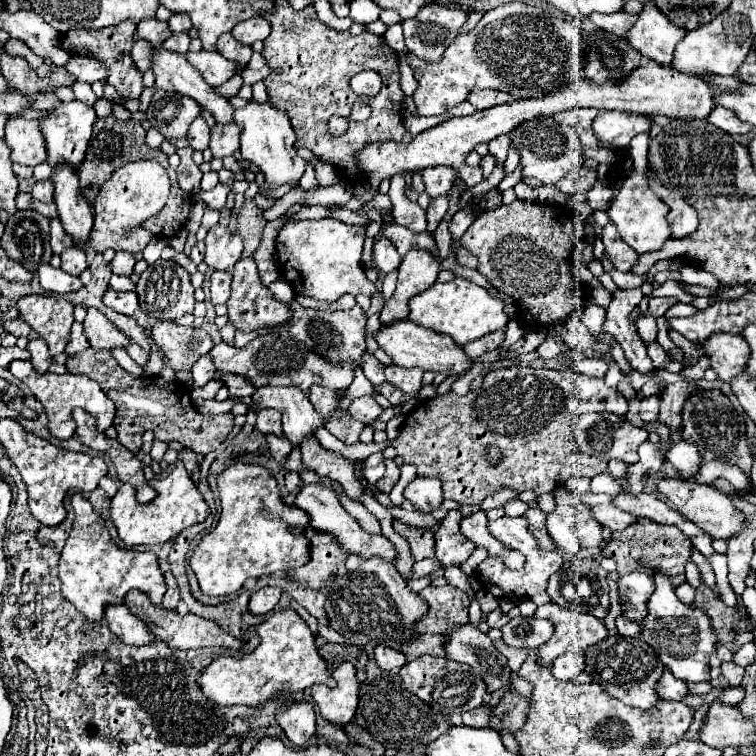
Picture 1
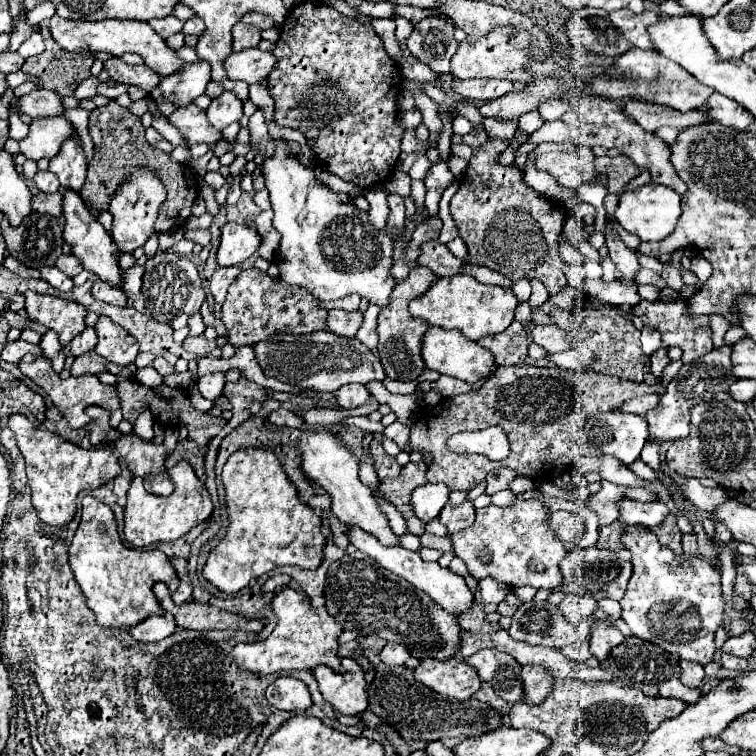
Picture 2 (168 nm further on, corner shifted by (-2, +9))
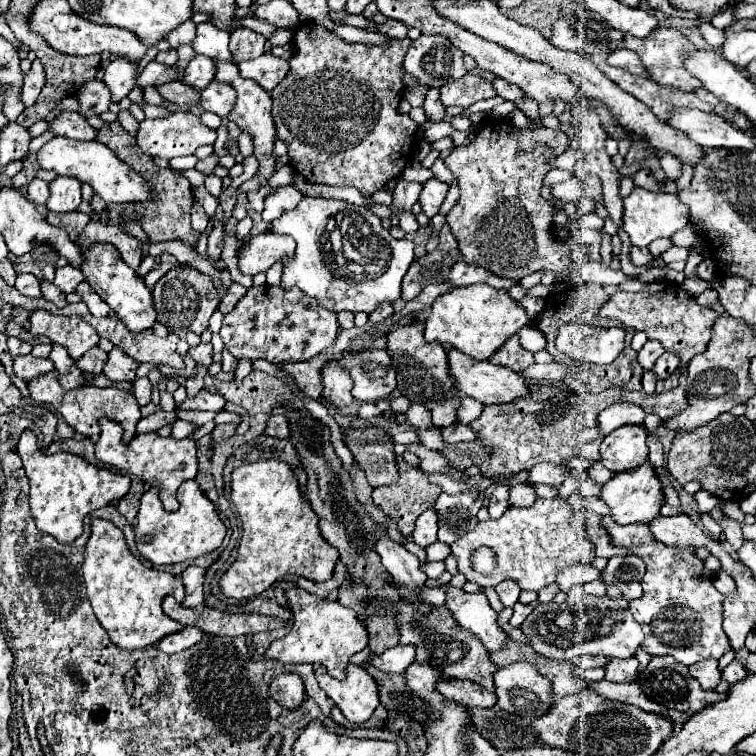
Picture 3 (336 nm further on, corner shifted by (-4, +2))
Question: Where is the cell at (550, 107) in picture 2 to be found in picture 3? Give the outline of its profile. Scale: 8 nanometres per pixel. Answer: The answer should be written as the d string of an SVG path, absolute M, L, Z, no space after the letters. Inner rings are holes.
M495 77L495 79L493 79L493 87L495 87L495 91L497 91L503 99L507 99L507 101L515 101L515 99L519 99L521 93L523 93L521 87L517 87L517 85L501 79L501 77Z

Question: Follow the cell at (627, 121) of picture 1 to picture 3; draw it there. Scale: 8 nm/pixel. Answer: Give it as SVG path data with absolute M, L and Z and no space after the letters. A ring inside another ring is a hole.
M675 109L667 121L671 127L681 129L689 139L709 149L743 149L753 151L755 141L745 131L733 127L725 117L703 113L699 109Z

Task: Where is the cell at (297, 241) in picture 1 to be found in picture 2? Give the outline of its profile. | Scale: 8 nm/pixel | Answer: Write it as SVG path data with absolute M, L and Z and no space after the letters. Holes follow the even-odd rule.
M275 138L273 140L275 150L271 156L265 156L263 160L263 176L267 182L267 190L271 194L271 204L273 204L273 226L281 234L281 254L277 254L277 266L279 266L279 276L283 282L305 288L311 292L317 300L337 300L347 294L361 294L367 298L371 304L377 306L387 306L389 304L389 294L395 288L395 280L389 274L391 268L391 252L393 252L393 242L395 238L387 230L377 230L369 218L367 212L359 210L355 204L349 202L347 194L333 192L319 184L315 180L313 170L305 168L297 154L291 154L289 142L285 138Z

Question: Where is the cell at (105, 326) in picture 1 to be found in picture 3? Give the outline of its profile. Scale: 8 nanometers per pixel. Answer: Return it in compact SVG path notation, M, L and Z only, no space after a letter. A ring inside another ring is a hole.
M113 349L109 353L109 359L105 363L103 375L113 381L113 383L121 383L121 381L133 381L135 379L135 371L137 371L139 363L135 359L129 359L129 355L125 355L121 349Z

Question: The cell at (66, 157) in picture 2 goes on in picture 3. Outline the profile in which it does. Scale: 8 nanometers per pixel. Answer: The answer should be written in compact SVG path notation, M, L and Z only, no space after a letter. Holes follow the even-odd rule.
M57 177L49 183L49 199L47 209L53 213L69 213L75 211L81 203L81 181L71 177Z

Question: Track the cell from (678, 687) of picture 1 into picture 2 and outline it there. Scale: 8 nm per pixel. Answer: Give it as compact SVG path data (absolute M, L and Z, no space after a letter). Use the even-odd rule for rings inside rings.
M679 660L679 668L681 668L681 682L685 686L693 686L699 688L701 680L703 680L703 668L699 664L691 664L687 660Z

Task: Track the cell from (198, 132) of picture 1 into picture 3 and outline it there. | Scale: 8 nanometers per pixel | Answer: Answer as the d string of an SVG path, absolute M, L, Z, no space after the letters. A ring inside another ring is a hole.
M177 111L167 117L157 117L157 119L145 119L139 127L137 133L137 145L141 151L149 157L161 157L161 159L173 159L179 155L193 155L197 147L201 145L213 145L217 139L217 131L209 129L207 125L201 123L199 117L195 117L189 111Z

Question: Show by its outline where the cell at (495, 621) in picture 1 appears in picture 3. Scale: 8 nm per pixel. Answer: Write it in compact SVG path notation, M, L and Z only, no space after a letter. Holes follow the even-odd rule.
M515 603L515 607L513 607L513 617L511 617L511 625L513 627L519 627L523 621L525 621L525 617L533 611L535 607L533 605L523 605L523 603Z

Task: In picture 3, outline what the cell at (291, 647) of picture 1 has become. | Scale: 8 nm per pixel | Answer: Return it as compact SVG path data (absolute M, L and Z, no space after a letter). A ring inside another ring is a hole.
M291 587L285 595L289 599L295 625L289 635L273 641L265 655L281 663L321 663L329 669L331 677L345 679L349 659L363 651L369 643L367 627L357 619L357 615L353 615L353 611L341 607L337 601L317 597L301 587Z

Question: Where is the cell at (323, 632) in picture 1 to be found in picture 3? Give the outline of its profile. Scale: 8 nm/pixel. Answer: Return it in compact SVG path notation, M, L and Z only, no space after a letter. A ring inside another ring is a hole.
M395 645L381 655L373 655L367 647L351 657L350 663L357 665L373 665L385 673L405 673L405 669L413 663L415 647L409 645Z

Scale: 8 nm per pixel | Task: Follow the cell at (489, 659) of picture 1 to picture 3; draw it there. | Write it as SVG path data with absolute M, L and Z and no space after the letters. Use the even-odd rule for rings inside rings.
M514 663L495 671L499 707L515 715L539 717L553 703L551 683L533 665Z

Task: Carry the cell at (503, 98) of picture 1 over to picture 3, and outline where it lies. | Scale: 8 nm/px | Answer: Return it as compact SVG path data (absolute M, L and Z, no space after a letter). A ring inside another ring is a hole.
M467 73L463 79L449 81L447 85L441 87L441 103L445 107L449 105L469 107L481 99L489 99L495 95L497 93L493 85L485 79L479 79L479 75L473 75L473 73Z

